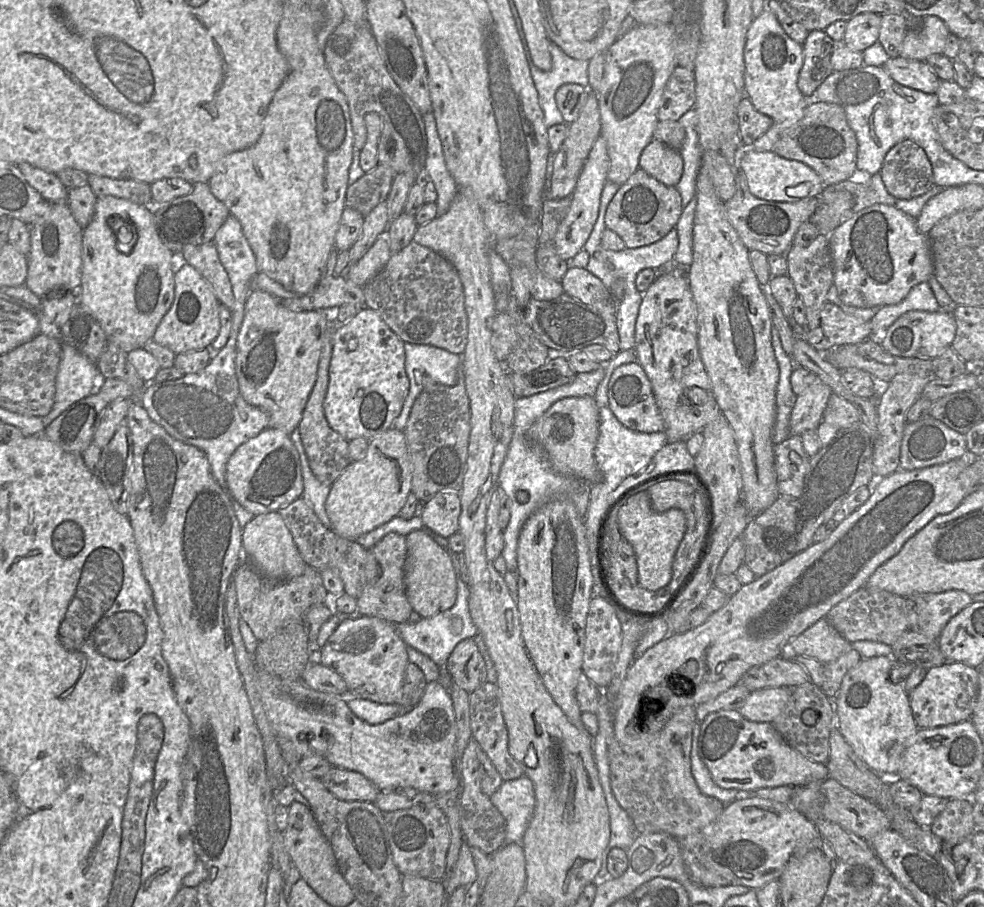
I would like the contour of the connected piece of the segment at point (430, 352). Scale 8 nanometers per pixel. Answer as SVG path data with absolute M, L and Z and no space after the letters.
M404 342L404 352L409 391L400 414L393 421L393 427L401 431L404 430L411 408L423 388L422 379L430 377L445 386L453 386L457 382L458 367L462 365L462 355L432 345Z

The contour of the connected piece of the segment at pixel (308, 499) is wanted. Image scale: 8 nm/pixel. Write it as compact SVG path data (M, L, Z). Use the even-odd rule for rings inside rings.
M295 428L291 432L290 438L299 454L303 478L302 498L312 508L312 510L315 512L322 524L326 528L333 531L331 522L327 516L325 509L325 502L331 486L321 483L312 473L308 464L308 459L300 438L298 428Z

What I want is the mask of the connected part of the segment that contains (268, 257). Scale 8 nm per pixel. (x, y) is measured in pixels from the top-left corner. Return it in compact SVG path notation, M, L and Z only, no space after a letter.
M284 3L282 16L276 30L276 44L278 50L289 64L289 73L275 92L264 119L263 132L259 140L251 147L234 151L223 157L217 165L208 184L212 194L228 208L230 215L235 216L241 223L244 236L255 254L258 272L267 274L270 278L280 283L285 289L297 294L307 294L318 284L321 272L330 252L335 247L335 237L340 225L344 208L346 208L346 191L349 186L349 168L353 159L353 129L349 106L345 95L335 83L327 68L322 52L318 47L316 29L313 27L309 13L303 11L303 7L294 7L291 3Z

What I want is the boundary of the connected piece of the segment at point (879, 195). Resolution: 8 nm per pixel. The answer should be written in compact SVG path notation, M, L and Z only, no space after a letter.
M880 172L872 175L865 183L859 184L848 179L837 184L826 186L826 191L840 190L846 190L853 195L855 202L852 208L852 214L875 204L895 206L898 200L887 192Z

